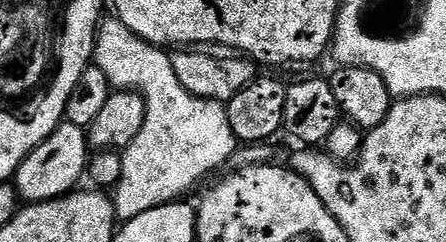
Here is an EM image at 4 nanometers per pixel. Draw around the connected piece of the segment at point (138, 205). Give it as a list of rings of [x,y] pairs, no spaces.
[[[116,16],[103,17],[96,36],[96,44],[94,45],[93,65],[100,68],[100,72],[104,72],[104,76],[110,81],[111,87],[115,91],[133,90],[141,94],[146,102],[146,119],[144,120],[144,128],[140,128],[140,136],[136,136],[136,140],[132,140],[132,144],[127,146],[122,154],[122,181],[116,187],[116,197],[114,198],[115,215],[123,223],[131,222],[136,216],[140,216],[144,212],[152,212],[152,208],[160,208],[167,206],[169,202],[176,202],[187,197],[186,193],[197,184],[201,178],[209,176],[213,170],[218,170],[223,165],[229,163],[230,157],[233,156],[235,150],[239,149],[240,143],[238,137],[232,132],[232,124],[228,124],[228,112],[225,105],[221,102],[213,102],[212,100],[204,100],[192,96],[192,92],[188,92],[188,88],[184,88],[184,84],[180,84],[180,80],[176,77],[176,68],[172,68],[172,60],[170,54],[163,47],[154,46],[151,42],[146,42],[140,36],[136,36],[136,32],[132,32],[126,25]]]

